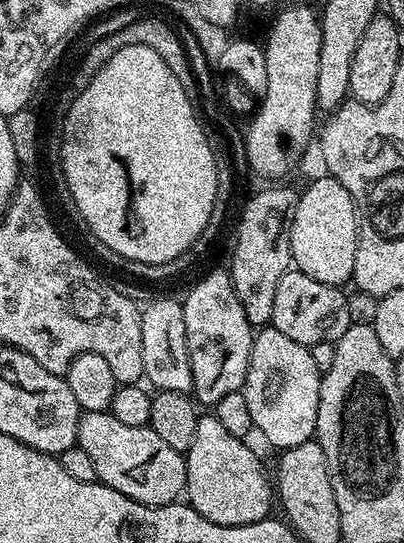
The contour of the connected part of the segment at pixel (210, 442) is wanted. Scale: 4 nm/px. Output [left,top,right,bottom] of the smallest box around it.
[186,414,274,527]

